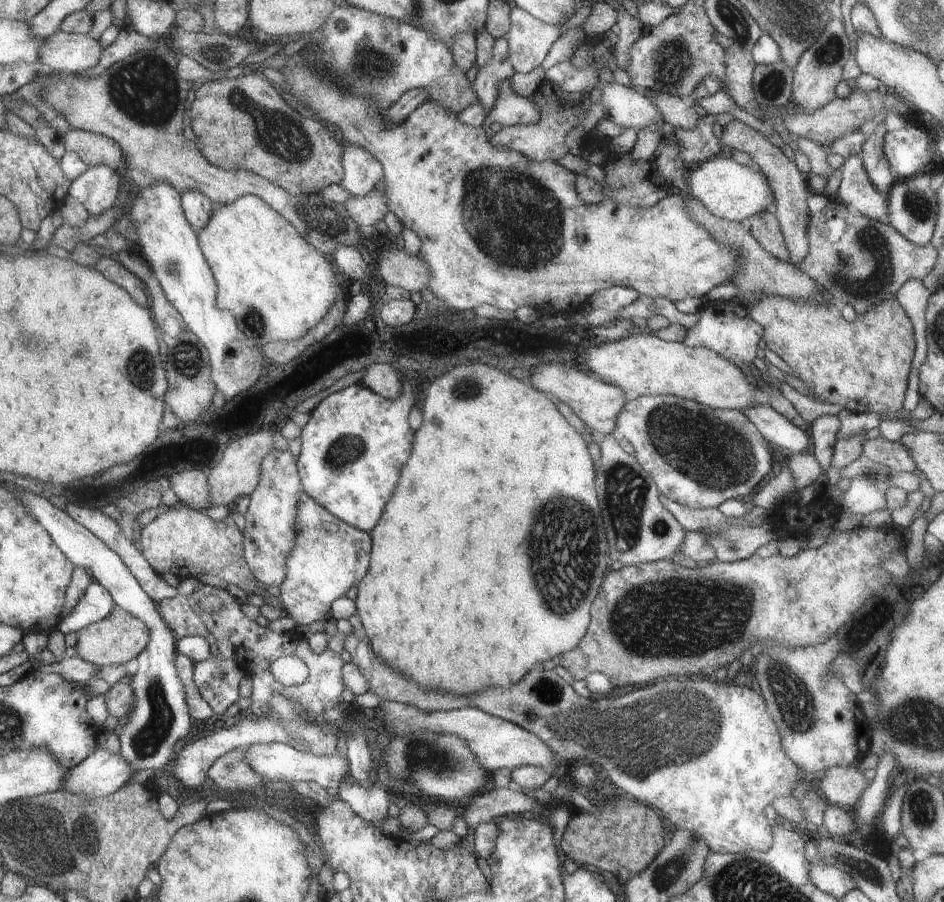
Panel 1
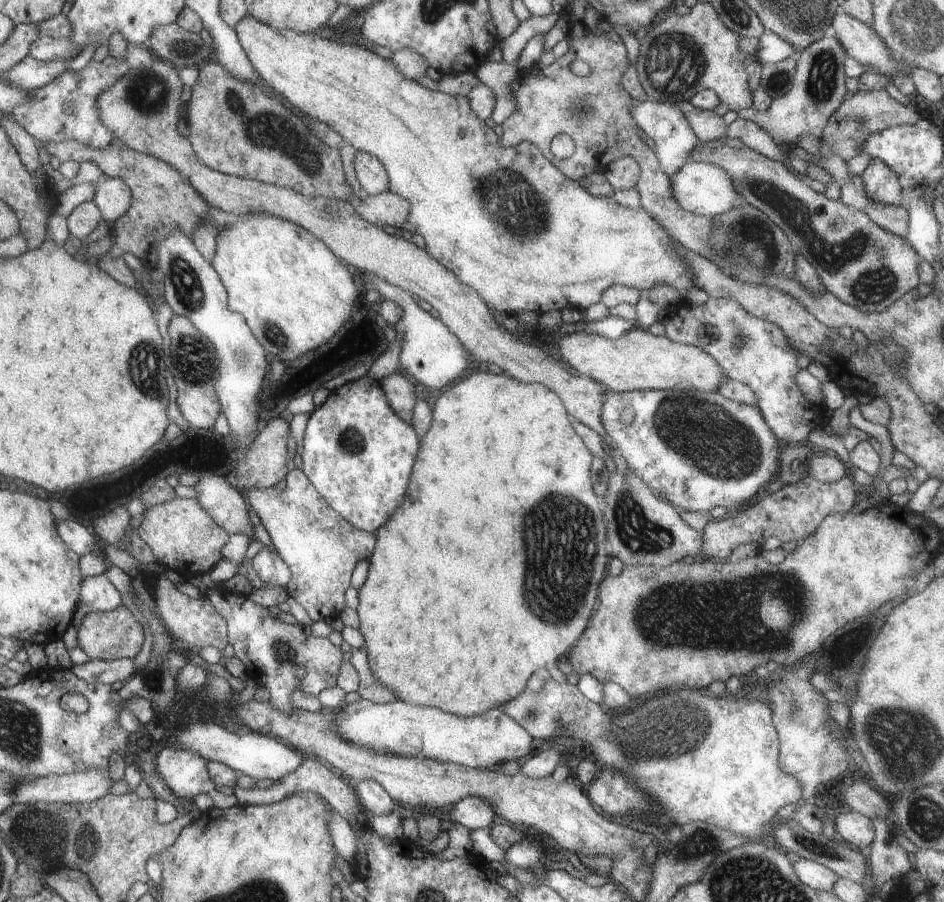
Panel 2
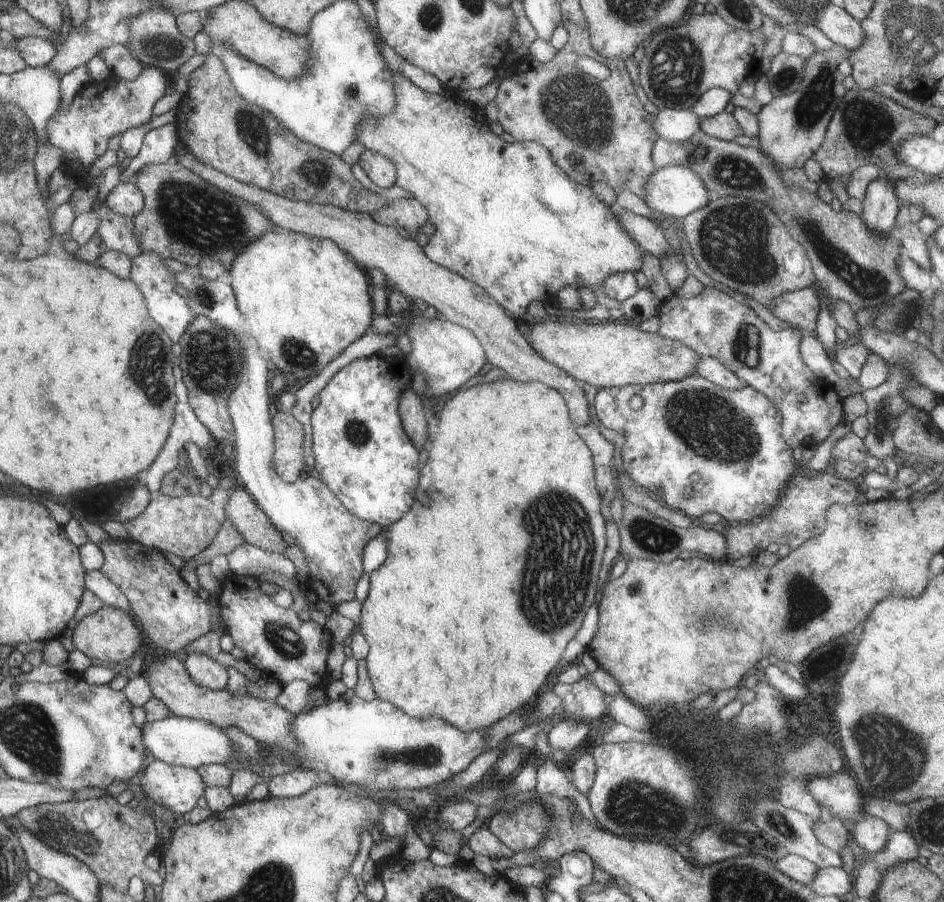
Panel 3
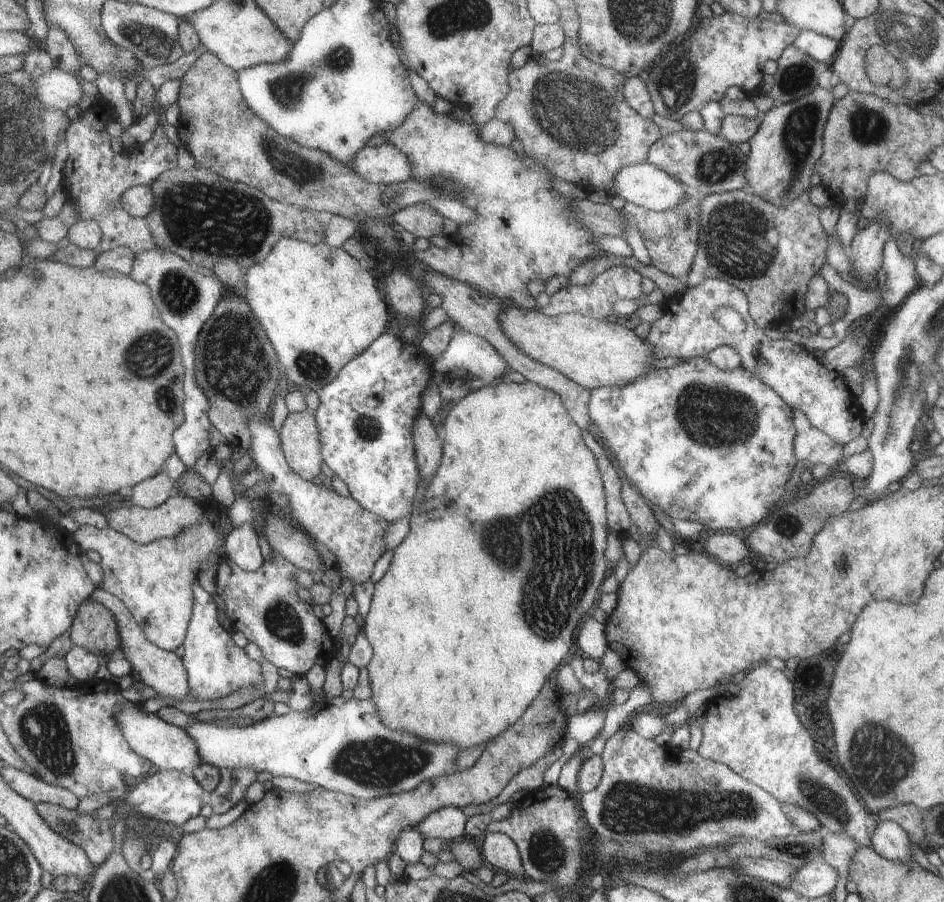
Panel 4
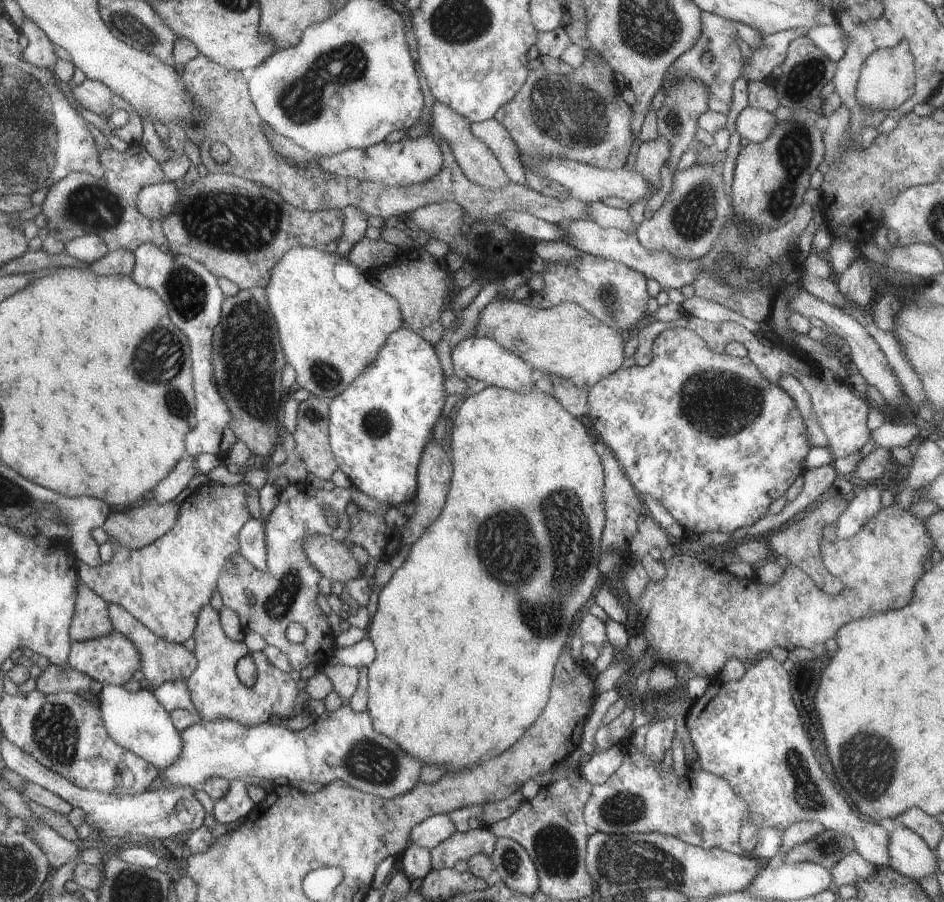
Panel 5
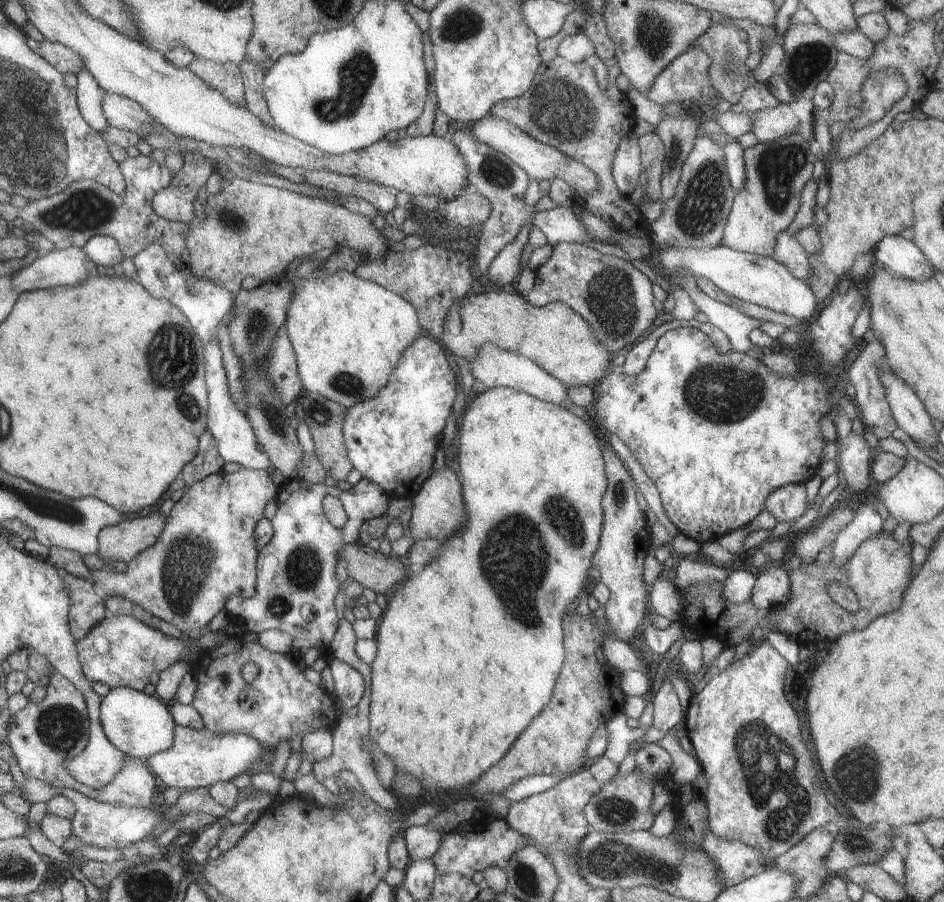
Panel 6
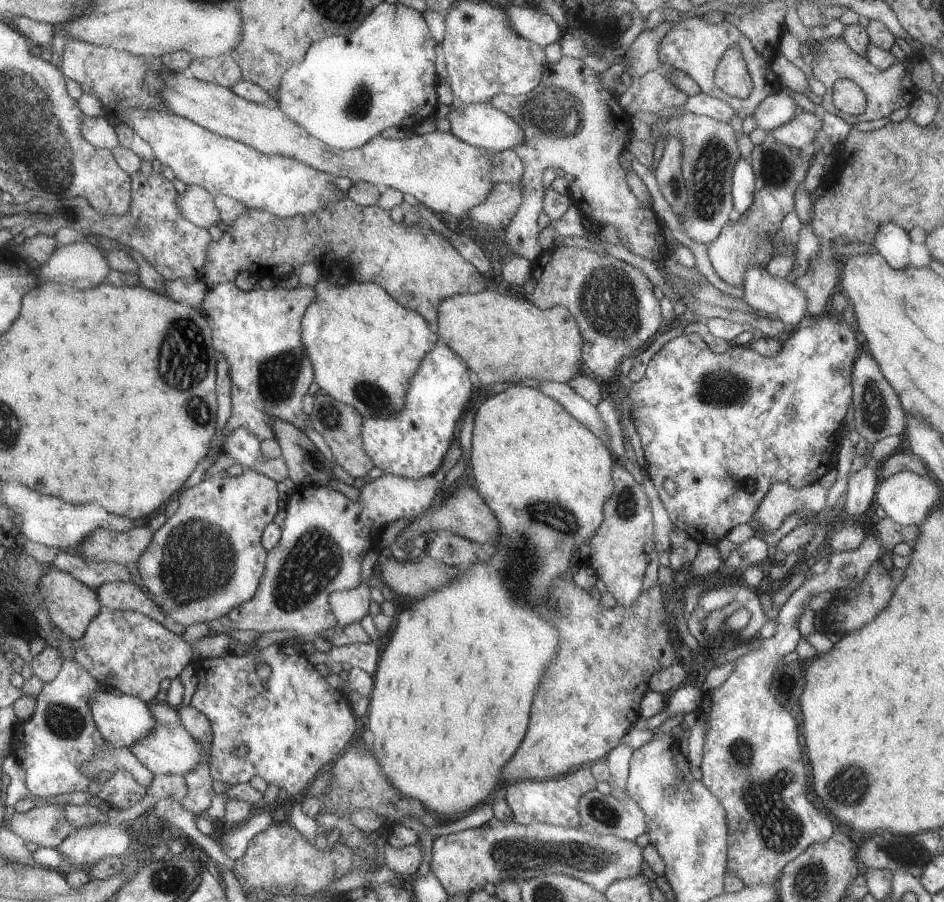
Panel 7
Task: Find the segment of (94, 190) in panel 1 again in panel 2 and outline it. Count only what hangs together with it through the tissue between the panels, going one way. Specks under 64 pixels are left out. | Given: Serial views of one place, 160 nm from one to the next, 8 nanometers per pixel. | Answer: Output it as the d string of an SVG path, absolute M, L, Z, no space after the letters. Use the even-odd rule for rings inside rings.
M103 175L96 184L92 201L98 205L103 220L111 225L129 210L133 202L133 193L125 181L116 177L104 178Z

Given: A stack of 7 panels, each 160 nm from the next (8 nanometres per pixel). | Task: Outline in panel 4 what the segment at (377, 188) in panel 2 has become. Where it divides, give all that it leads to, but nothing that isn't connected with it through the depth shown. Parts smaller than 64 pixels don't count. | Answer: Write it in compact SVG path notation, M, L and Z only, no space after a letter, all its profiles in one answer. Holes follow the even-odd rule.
M384 143L376 147L366 145L354 155L354 158L348 165L359 177L376 184L394 185L407 181L414 176L414 168L410 156L403 153L392 143Z

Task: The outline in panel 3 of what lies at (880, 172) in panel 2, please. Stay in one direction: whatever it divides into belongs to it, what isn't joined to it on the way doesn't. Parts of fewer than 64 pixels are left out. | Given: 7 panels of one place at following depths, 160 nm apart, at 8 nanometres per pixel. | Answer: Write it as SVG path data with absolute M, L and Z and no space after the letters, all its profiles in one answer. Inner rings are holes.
M874 179L862 201L863 211L860 217L877 235L890 234L895 228L898 206L901 203L895 188L887 179Z

